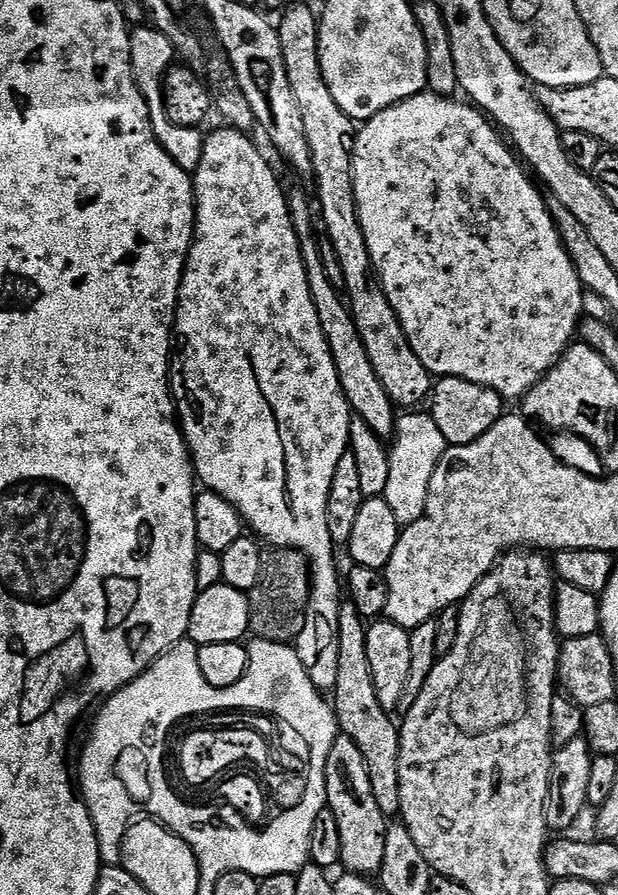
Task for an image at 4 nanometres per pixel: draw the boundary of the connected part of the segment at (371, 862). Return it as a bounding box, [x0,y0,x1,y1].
[326,734,389,877]

